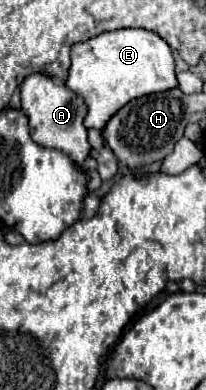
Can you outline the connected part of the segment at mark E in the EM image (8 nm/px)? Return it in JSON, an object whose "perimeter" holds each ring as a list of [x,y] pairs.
{"perimeter":[[[124,28],[104,32],[72,48],[72,66],[66,80],[68,88],[84,96],[88,106],[86,126],[104,128],[104,124],[124,104],[144,94],[166,92],[178,86],[174,74],[174,56],[166,40],[144,28]]]}

